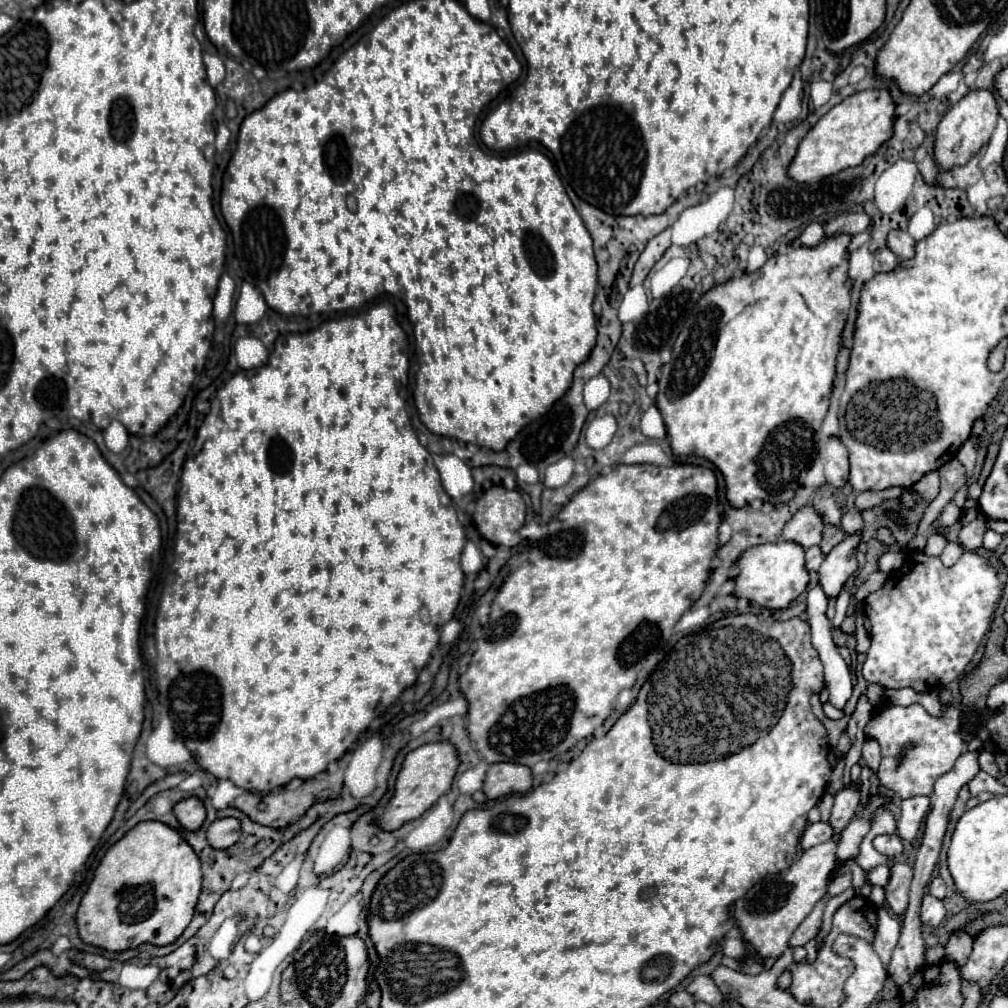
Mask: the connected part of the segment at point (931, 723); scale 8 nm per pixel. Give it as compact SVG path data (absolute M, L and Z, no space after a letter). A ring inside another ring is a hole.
M911 704L907 708L885 706L885 710L877 710L877 716L869 720L865 734L873 736L881 744L883 758L877 770L881 784L891 788L903 800L913 796L929 796L933 792L935 780L947 774L953 768L955 760L967 750L959 730L957 708L947 708L943 718L933 718L921 704ZM897 754L905 754L901 764L897 764Z

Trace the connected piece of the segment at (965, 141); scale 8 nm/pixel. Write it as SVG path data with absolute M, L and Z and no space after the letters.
M971 90L939 122L935 136L935 158L941 168L963 166L991 138L999 118L999 106L991 90Z

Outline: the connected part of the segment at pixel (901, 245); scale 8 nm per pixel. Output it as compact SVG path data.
M893 230L887 236L889 248L901 258L901 260L911 260L915 256L915 240L911 238L909 232L905 230Z

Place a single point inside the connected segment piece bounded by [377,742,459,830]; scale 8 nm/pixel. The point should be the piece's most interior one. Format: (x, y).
(427, 774)

